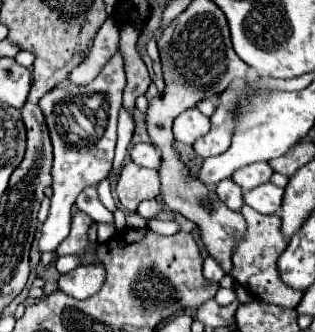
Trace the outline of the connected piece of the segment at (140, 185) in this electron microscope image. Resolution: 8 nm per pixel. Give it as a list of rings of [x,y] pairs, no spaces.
[[[131,161],[123,166],[118,175],[115,190],[117,190],[117,196],[119,196],[121,204],[127,210],[137,212],[139,202],[159,196],[159,176],[157,176],[157,170],[138,167]]]

